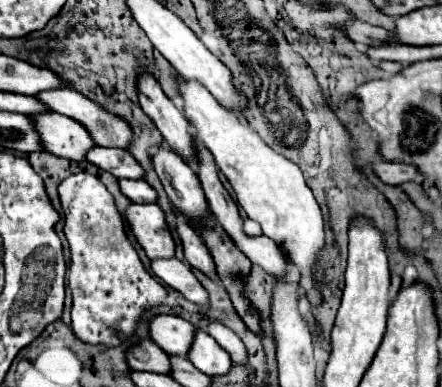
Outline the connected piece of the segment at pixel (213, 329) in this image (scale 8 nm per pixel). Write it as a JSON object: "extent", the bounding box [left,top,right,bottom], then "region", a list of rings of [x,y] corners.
{"extent":[206,323,246,365],"region":[[[210,323],[206,327],[206,333],[210,337],[214,337],[214,341],[230,355],[230,359],[232,359],[234,365],[246,363],[246,349],[244,349],[240,337],[234,335],[234,331],[230,331],[228,327],[224,327],[222,323]]]}

